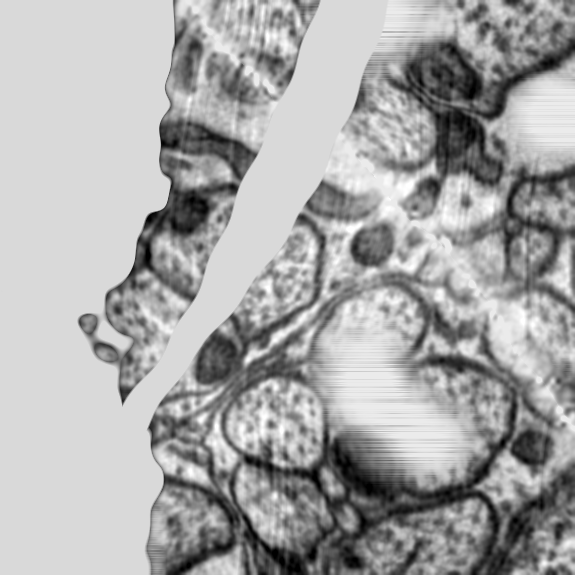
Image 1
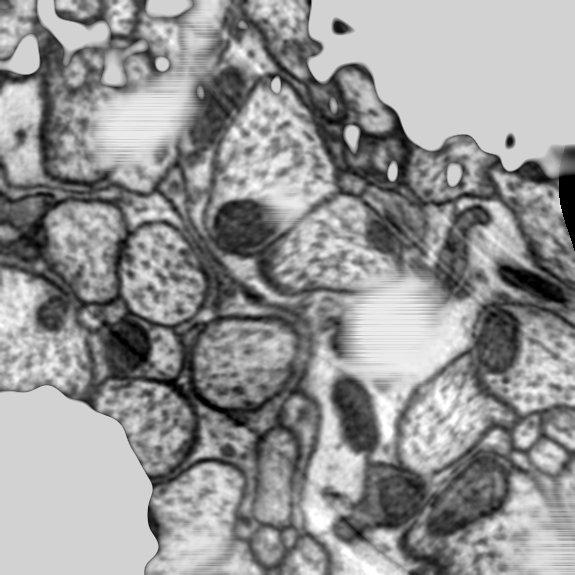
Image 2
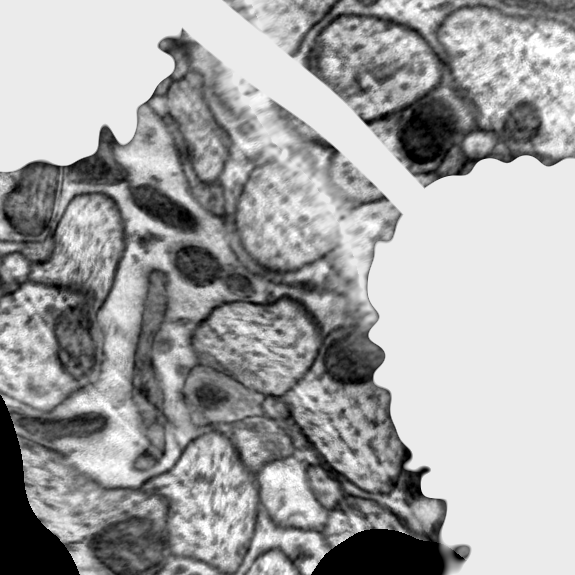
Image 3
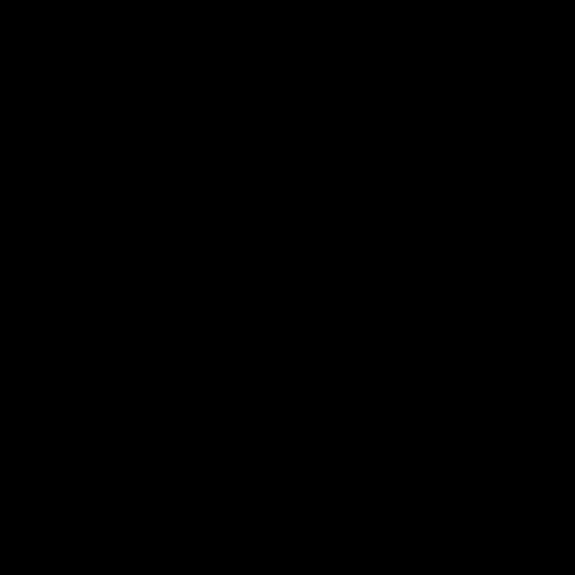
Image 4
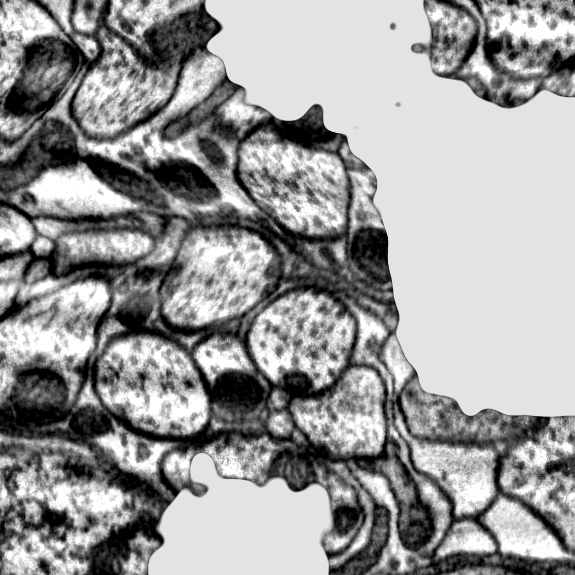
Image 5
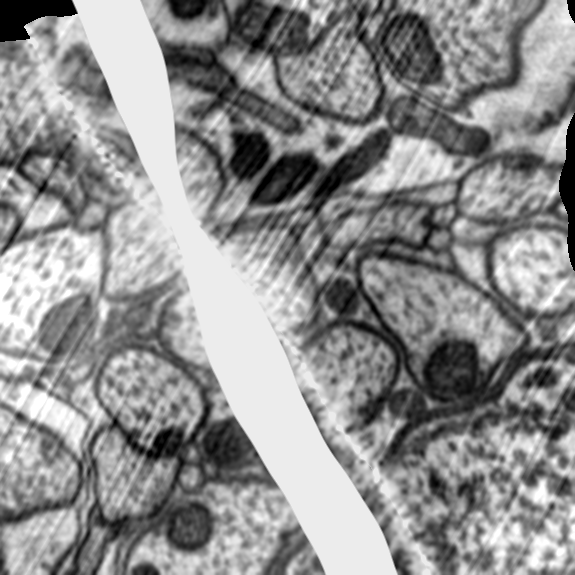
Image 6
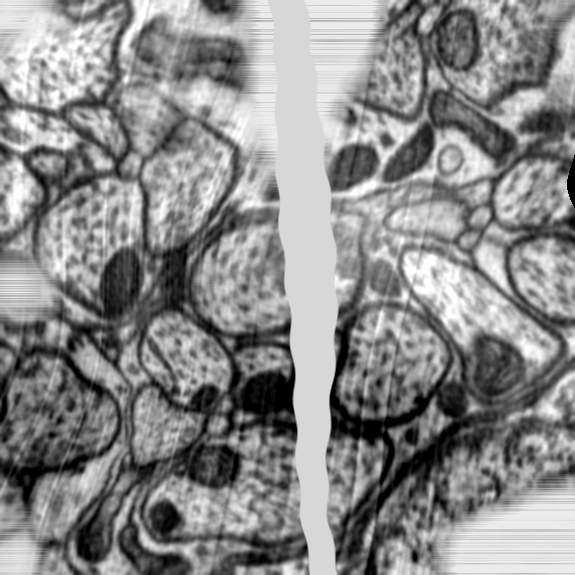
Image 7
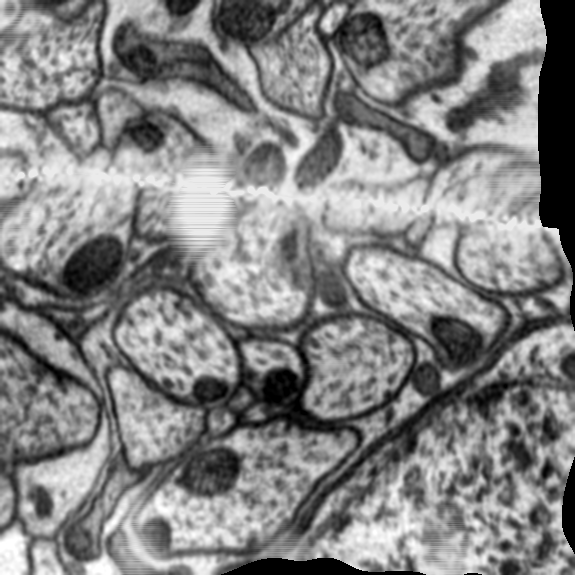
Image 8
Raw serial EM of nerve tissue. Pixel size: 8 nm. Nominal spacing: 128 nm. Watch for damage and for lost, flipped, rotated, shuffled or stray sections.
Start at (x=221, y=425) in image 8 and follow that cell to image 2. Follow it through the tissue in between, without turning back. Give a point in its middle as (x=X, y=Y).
(x=91, y=316)

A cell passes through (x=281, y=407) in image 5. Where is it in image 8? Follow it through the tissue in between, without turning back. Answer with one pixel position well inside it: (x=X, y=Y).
(x=242, y=399)

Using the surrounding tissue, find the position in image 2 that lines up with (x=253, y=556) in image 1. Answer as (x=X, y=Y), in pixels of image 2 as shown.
(x=29, y=202)

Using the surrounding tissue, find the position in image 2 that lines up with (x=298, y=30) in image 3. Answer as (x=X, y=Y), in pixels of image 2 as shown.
(x=189, y=480)

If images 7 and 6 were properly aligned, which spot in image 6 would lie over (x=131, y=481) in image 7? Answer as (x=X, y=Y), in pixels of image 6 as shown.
(x=106, y=534)

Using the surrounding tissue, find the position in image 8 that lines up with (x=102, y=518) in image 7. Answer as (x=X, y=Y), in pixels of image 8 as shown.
(x=93, y=521)

